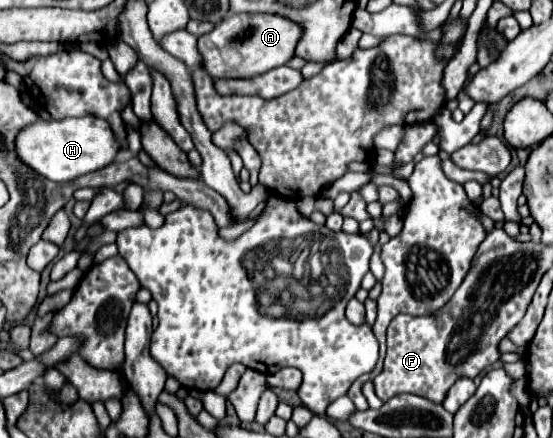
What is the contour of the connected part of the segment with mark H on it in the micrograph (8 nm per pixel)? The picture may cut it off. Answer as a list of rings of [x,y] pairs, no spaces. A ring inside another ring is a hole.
[[[91,115],[67,117],[59,121],[37,121],[17,135],[17,155],[21,161],[55,183],[67,183],[85,173],[99,171],[111,165],[119,151],[121,143],[117,141],[111,125],[105,119]]]

